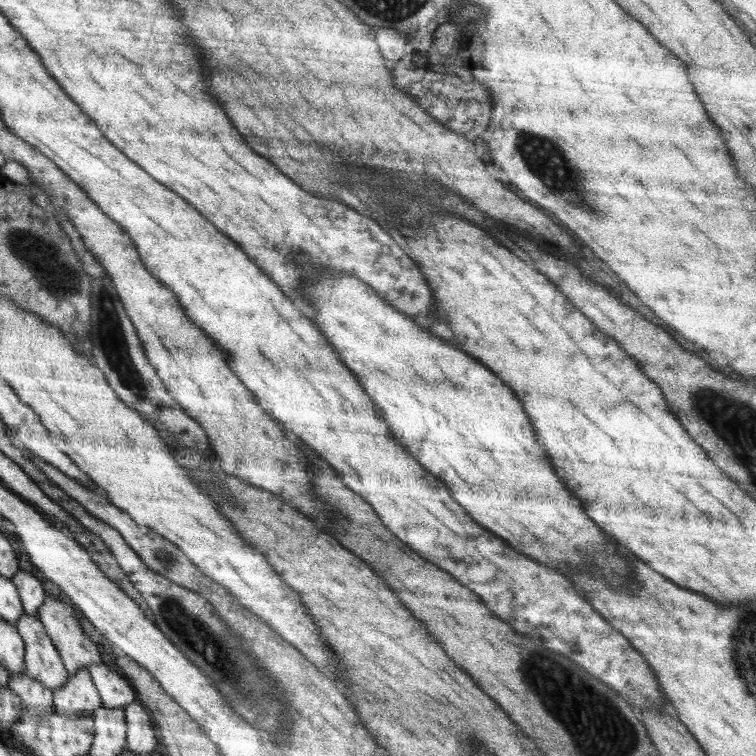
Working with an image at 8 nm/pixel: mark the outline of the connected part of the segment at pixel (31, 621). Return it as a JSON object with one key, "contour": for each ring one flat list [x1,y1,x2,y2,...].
{"contour":[[22,614,16,628,26,642,25,674,40,682,47,690,62,688,69,674,38,616]]}

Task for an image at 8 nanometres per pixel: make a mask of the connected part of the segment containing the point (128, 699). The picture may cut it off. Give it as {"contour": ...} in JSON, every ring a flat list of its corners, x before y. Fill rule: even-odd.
{"contour":[[104,662,96,664,96,666,88,666,87,669,104,708,108,708,108,710,124,709,128,704,136,702,130,682,123,675,118,674,116,670]]}

